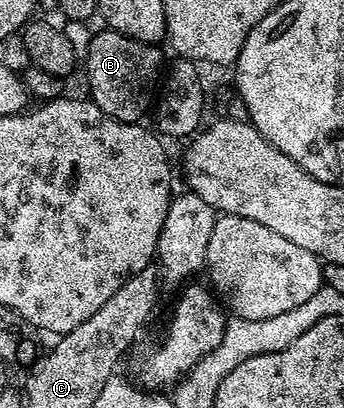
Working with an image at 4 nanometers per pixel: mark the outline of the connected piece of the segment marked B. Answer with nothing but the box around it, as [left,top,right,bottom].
[84,28,166,123]

